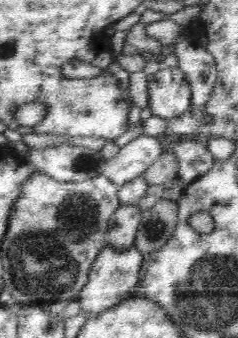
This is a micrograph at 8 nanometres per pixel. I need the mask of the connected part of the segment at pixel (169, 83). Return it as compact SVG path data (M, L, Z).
M166 66L150 77L148 84L149 107L153 116L174 119L191 111L191 87L179 68Z

